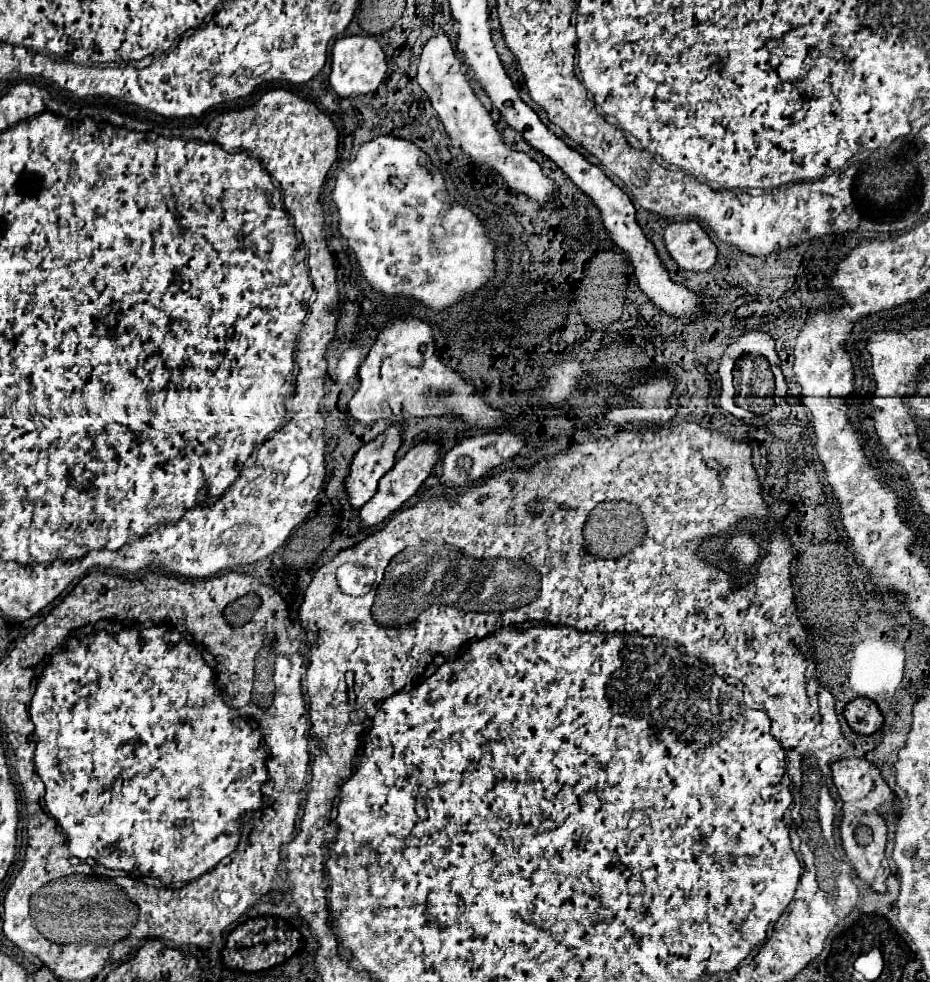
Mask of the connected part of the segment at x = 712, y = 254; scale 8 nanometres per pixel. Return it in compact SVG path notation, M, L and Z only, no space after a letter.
M698 221L670 223L664 231L664 245L686 271L708 271L716 263L716 245Z

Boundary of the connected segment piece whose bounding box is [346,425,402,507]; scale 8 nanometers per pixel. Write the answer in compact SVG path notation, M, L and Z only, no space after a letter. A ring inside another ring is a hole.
M392 425L356 453L350 475L346 479L352 507L362 507L370 497L374 497L380 477L384 477L394 467L396 451L400 445L402 425Z

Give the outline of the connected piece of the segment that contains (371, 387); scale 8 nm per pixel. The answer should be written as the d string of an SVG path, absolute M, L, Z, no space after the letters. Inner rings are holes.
M418 317L392 319L386 325L382 325L364 365L360 367L360 389L350 401L352 417L362 421L374 421L384 419L386 411L390 411L392 415L408 413L408 418L454 413L462 415L466 421L476 423L480 427L502 423L506 419L504 413L494 411L482 397L474 395L472 385L462 381L460 375L456 375L456 371L448 369L436 357L432 327ZM430 389L450 391L450 395L428 399L426 393Z

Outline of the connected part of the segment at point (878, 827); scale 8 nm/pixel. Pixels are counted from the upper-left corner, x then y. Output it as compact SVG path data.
M846 759L836 761L832 765L832 777L834 785L838 789L838 795L842 799L842 821L840 821L840 839L842 847L848 855L848 859L854 865L856 875L866 881L874 891L884 893L886 891L886 879L890 875L890 867L886 861L886 821L876 813L876 807L882 803L888 803L894 799L894 793L886 785L886 781L880 775L880 769L864 759Z

